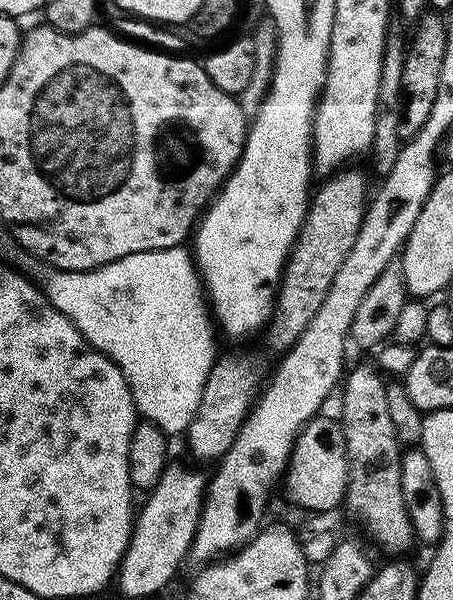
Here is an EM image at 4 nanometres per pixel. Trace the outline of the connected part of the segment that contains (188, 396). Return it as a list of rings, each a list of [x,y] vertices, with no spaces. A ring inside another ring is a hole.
[[[174,249],[132,253],[95,271],[50,269],[44,286],[51,305],[74,322],[82,336],[122,370],[139,416],[145,422],[156,424],[170,437],[189,428],[200,405],[200,393],[204,393],[204,381],[216,362],[214,331],[210,328],[211,316],[199,272],[191,260],[189,263],[178,259],[178,253]]]

